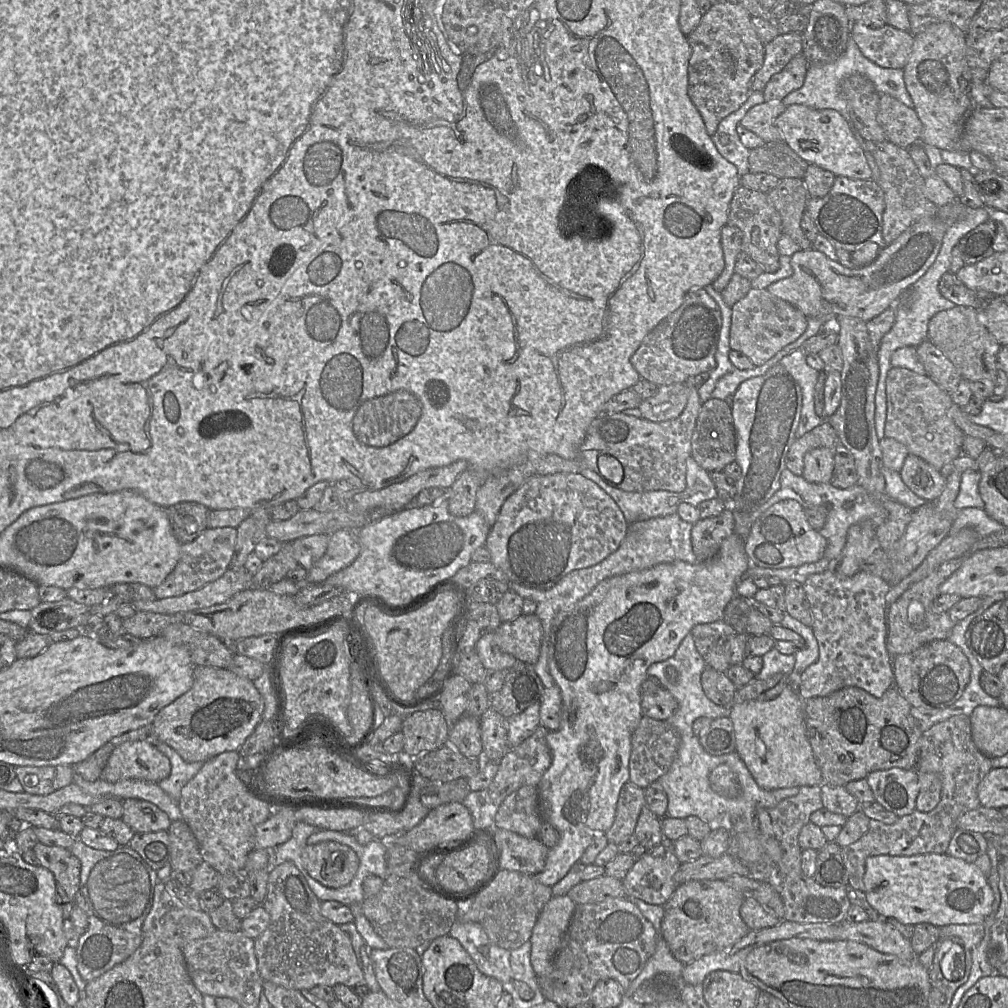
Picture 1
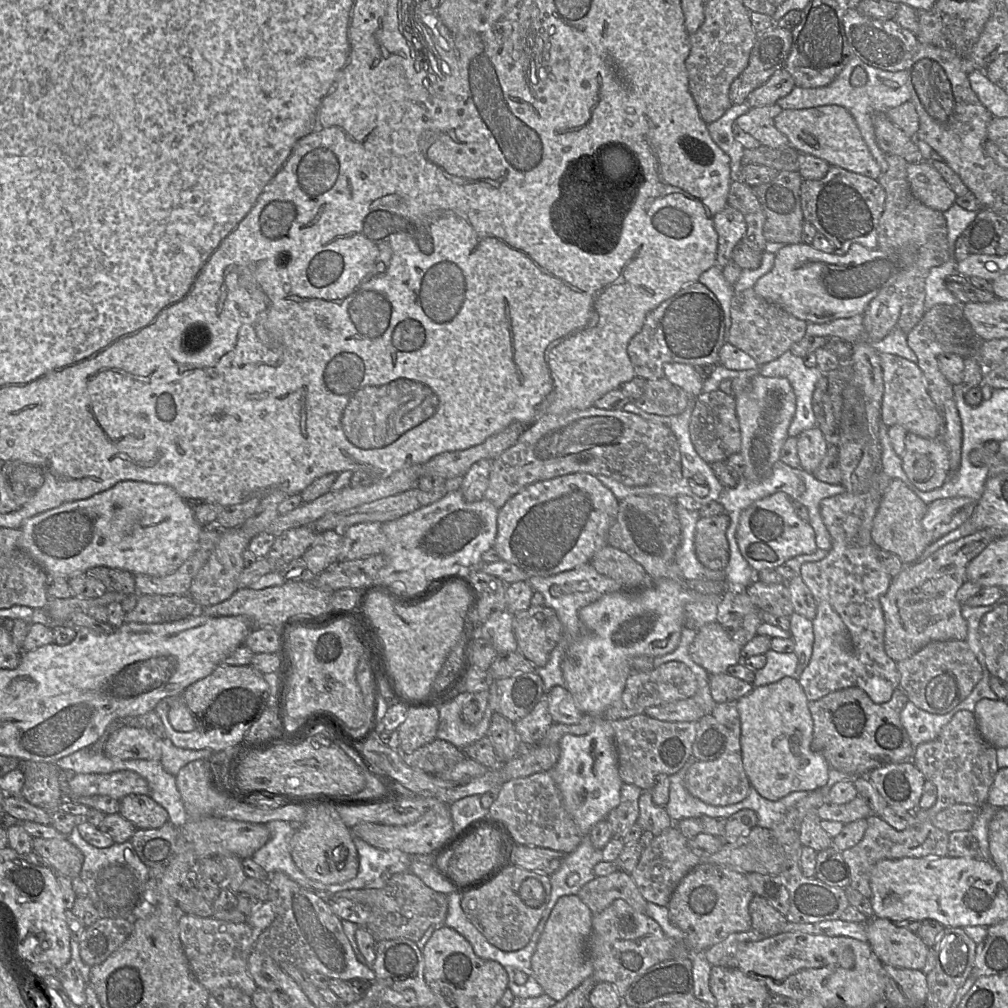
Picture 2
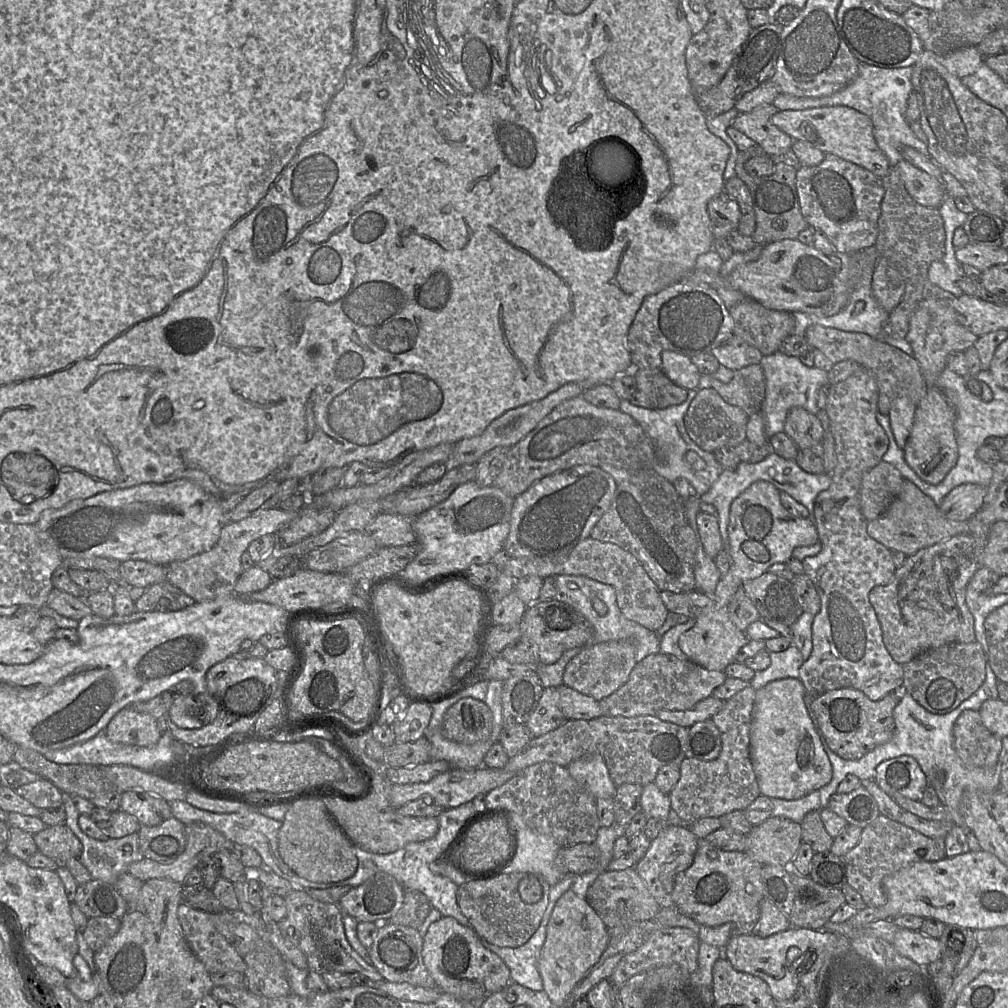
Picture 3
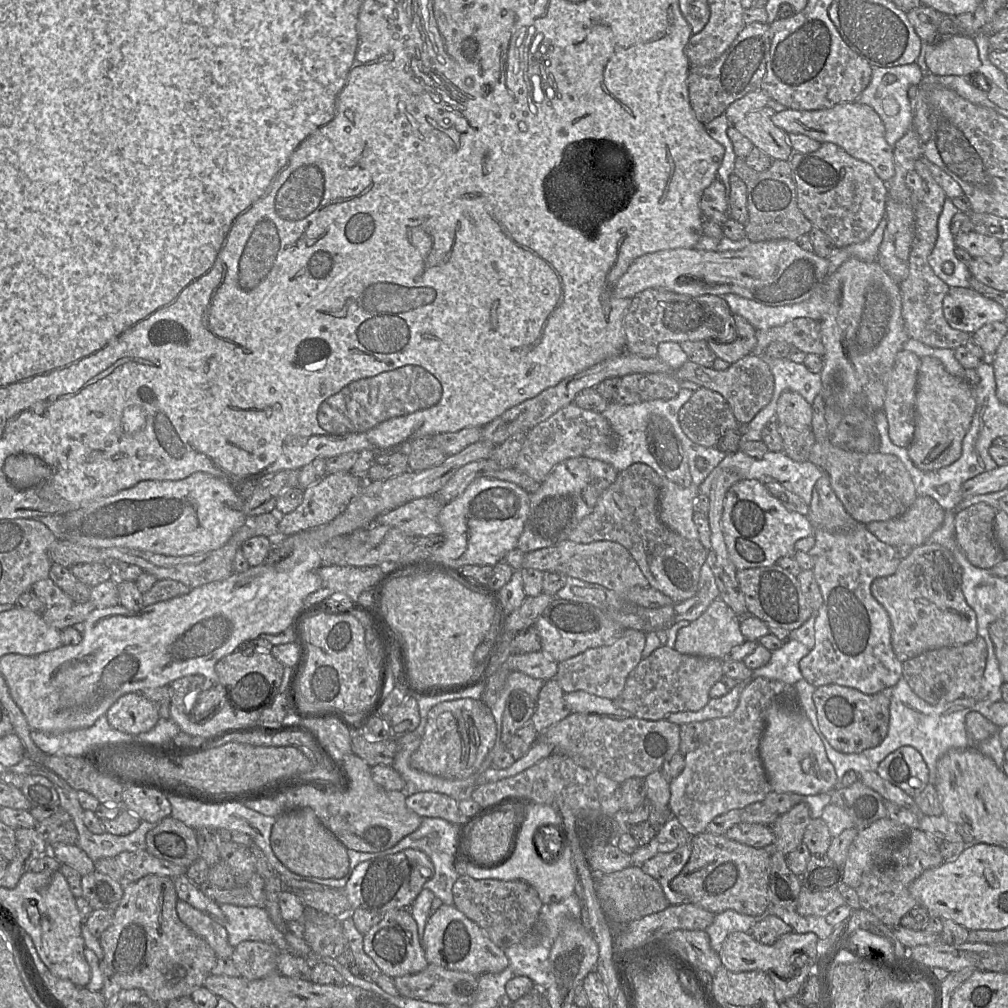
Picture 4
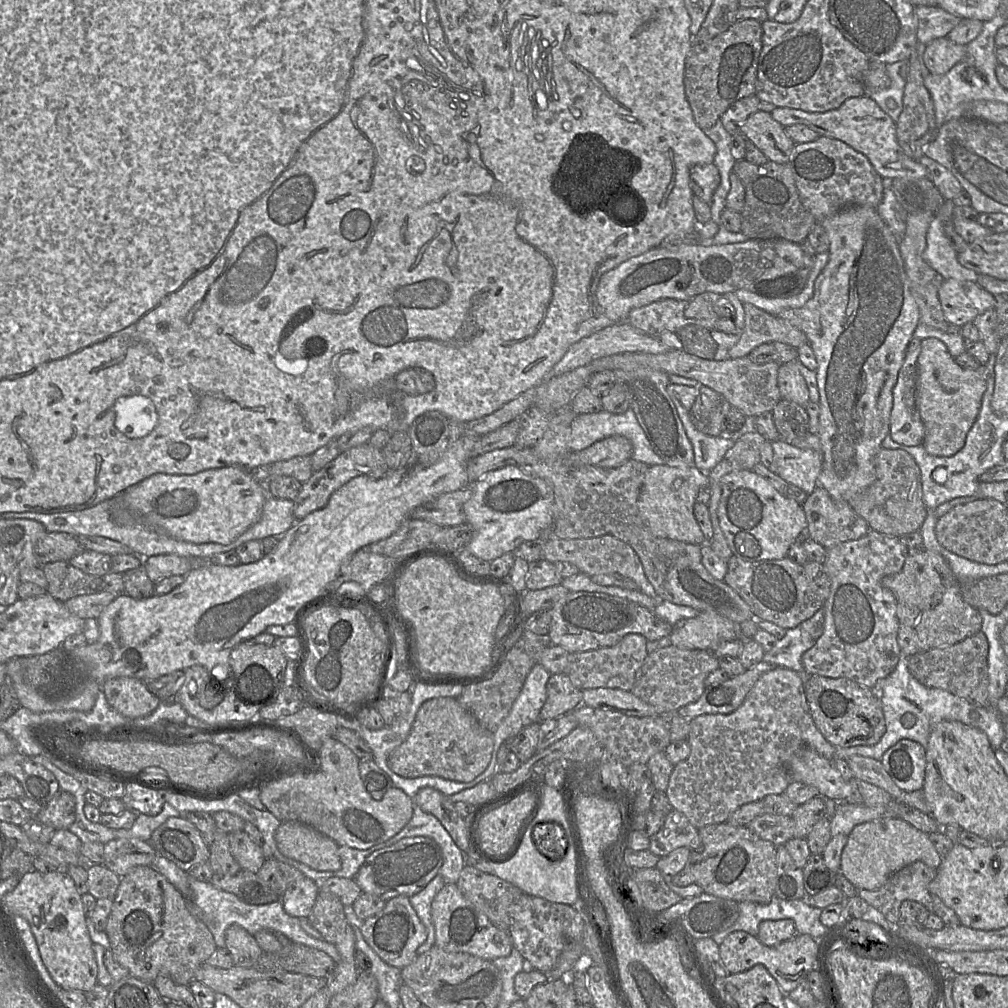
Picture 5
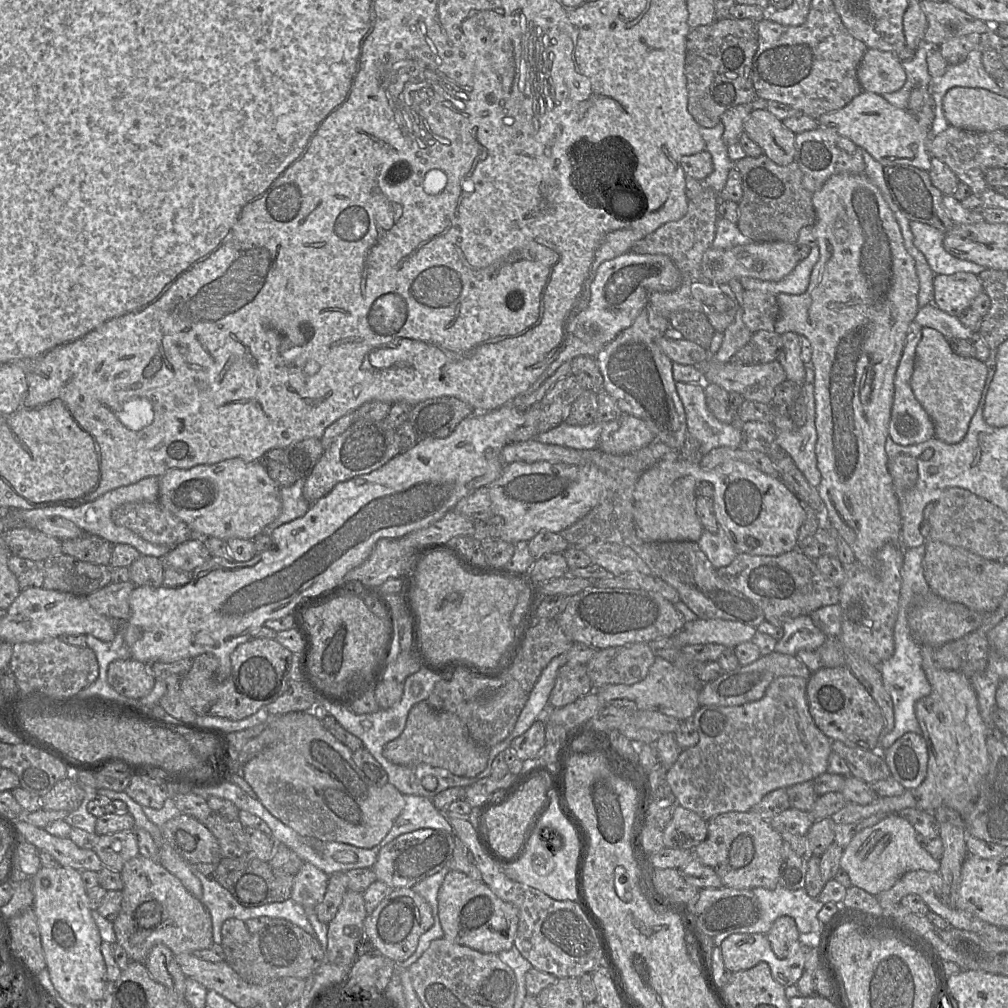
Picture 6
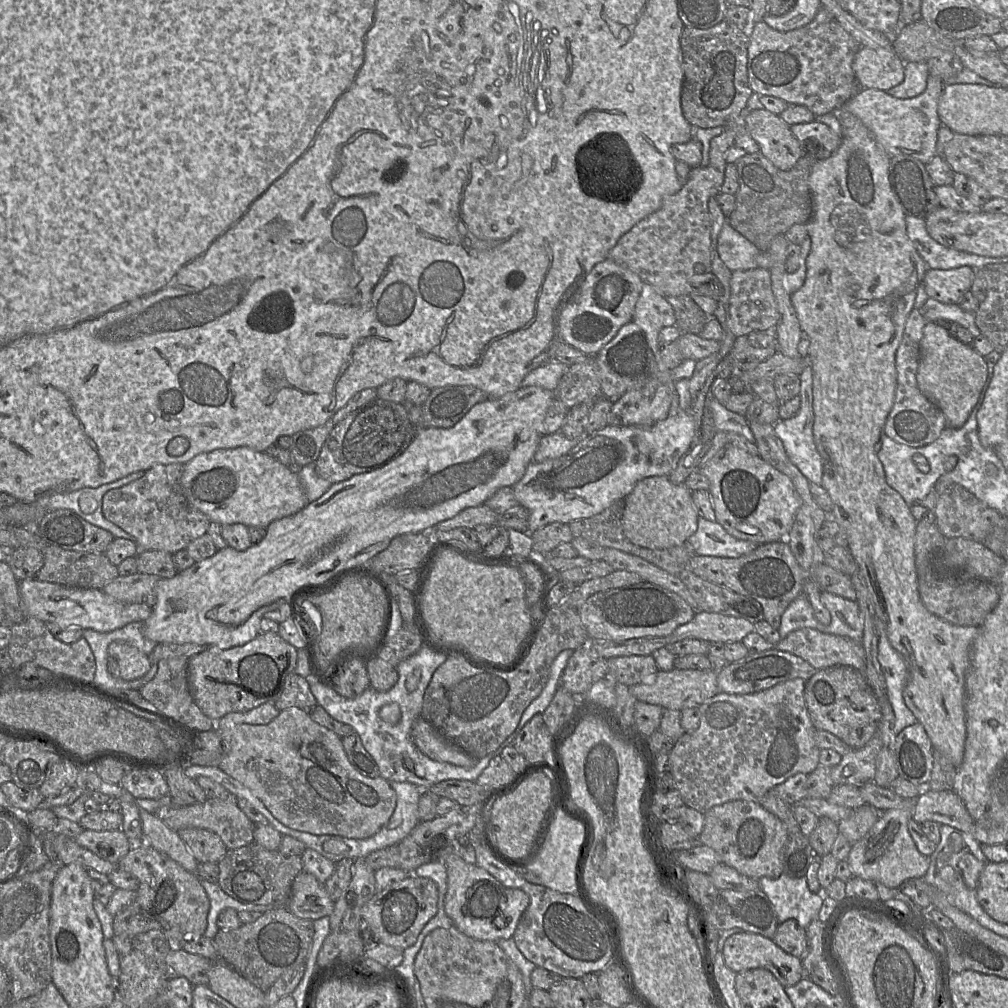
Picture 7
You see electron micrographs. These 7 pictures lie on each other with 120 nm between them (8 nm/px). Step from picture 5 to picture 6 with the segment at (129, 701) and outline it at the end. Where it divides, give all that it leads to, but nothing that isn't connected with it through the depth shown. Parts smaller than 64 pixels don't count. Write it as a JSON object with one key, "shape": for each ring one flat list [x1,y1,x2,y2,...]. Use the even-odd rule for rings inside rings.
{"shape":[[132,658,115,660,108,667,108,684,127,698,147,696,154,687,154,679,149,665]]}

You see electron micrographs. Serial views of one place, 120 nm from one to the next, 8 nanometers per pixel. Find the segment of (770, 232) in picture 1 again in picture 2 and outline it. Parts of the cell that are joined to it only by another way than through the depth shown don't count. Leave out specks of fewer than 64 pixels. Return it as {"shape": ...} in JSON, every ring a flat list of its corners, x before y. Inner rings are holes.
{"shape":[[741,179,732,180,728,194,728,205,740,211,746,222,746,233,742,241,758,253,766,250,767,240,763,235,765,214,753,187]]}

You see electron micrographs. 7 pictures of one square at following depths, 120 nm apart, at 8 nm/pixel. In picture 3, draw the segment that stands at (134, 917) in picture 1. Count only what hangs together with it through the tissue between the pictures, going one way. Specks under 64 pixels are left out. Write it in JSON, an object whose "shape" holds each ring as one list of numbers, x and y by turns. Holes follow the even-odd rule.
{"shape":[[62,793,62,806,66,813,65,824,77,836,83,846,79,860,90,872,92,879,101,880,114,885,118,877,128,871,128,867,131,863,144,858,139,848,138,832,134,832,122,838,108,838,105,841,96,840,86,835,79,827,78,820,80,813,75,807,71,795]]}

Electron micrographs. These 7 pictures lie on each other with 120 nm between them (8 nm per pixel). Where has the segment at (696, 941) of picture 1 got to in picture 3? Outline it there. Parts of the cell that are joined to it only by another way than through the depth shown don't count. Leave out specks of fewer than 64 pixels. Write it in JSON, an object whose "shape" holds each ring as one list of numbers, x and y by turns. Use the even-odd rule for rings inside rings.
{"shape":[[698,839,692,865,675,878,672,900,681,914,700,925,734,923,737,927,751,927,760,917,759,904,764,899,762,868,745,852,723,851,706,839]]}

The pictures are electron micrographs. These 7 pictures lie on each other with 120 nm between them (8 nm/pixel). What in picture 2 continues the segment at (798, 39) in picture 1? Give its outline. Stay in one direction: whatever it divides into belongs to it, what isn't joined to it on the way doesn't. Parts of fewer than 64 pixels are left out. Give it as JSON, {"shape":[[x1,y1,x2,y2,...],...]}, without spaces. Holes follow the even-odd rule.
{"shape":[[774,25,763,32,756,33,756,35,747,67,730,86,729,98,732,104,744,103,753,90,765,84,777,70,784,68,790,53,793,42,791,30]]}

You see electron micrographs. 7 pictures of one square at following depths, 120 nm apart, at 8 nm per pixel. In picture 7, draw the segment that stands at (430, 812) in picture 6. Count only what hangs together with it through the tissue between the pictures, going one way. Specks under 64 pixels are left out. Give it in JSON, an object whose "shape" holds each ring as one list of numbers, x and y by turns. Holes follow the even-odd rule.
{"shape":[[389,782,395,790,397,803,385,826,393,827,393,837,398,836,398,841,402,841,421,822,418,803,423,790,409,782]]}

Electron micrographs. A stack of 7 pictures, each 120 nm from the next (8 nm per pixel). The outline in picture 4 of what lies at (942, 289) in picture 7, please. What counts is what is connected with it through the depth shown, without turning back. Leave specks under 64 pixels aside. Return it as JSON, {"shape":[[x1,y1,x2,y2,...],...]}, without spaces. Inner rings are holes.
{"shape":[[950,287,942,307,951,327,971,335,987,323,1004,322,1007,316,1002,305,971,287]]}

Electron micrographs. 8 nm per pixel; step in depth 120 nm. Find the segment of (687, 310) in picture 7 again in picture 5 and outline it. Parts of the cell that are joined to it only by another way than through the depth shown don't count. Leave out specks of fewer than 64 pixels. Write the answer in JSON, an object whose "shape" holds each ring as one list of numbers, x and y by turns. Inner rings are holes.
{"shape":[[690,324,678,329,676,335,683,345,683,351,687,354,702,359,714,360,718,346,708,329]]}

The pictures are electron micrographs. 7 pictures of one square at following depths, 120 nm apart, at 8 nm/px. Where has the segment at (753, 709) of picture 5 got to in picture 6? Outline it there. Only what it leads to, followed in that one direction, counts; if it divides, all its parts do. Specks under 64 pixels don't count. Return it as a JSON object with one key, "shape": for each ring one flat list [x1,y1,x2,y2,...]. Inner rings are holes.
{"shape":[[797,676,778,677,757,701,739,706,699,707,691,718,699,734,699,741,695,746,681,751,666,776,677,804,708,821,727,812,747,812,771,791,813,781,826,773,832,740,816,726,809,712,807,682]]}

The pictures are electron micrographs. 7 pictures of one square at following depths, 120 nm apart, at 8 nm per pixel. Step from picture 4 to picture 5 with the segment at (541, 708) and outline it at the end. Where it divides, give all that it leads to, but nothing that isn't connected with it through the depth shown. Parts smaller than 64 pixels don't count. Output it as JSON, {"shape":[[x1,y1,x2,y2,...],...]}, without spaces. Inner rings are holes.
{"shape":[[564,672,550,675,546,691,539,722,571,713,582,704,583,690,576,687]]}

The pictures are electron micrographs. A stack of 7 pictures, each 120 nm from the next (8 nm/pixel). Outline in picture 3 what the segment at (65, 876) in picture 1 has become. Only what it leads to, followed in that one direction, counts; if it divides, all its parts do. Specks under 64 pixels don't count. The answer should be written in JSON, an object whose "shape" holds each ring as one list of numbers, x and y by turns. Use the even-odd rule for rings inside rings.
{"shape":[[66,824,47,826,33,835,38,851,65,866,70,858,79,858,83,846]]}

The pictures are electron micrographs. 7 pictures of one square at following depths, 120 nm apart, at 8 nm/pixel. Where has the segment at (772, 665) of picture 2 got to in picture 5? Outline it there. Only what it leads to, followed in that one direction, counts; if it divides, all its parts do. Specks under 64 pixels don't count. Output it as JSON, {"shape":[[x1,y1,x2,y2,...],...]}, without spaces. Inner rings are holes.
{"shape":[[799,626,787,629,785,636,777,640,771,650,765,652,762,661,800,673,804,671,802,655,815,643,816,641]]}

